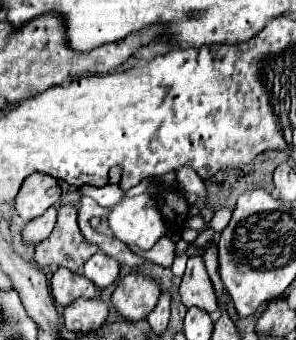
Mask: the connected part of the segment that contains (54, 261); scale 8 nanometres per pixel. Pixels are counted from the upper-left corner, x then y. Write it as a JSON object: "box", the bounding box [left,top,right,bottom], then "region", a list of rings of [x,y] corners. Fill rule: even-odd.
{"box":[35,203,99,271],"region":[[[67,203],[59,207],[57,225],[51,235],[35,247],[35,263],[39,267],[67,267],[77,271],[91,255],[99,251],[89,243],[77,225],[77,207]]]}

